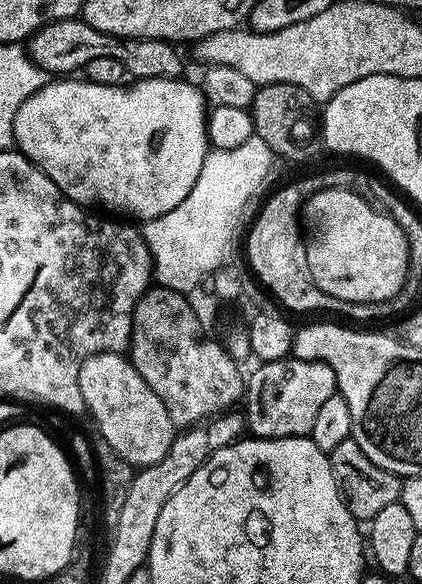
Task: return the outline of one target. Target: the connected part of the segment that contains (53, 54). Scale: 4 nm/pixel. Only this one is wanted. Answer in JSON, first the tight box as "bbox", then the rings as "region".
{"bbox":[26,18,185,80],"region":[[[82,18],[55,20],[44,24],[30,37],[26,47],[32,60],[50,74],[76,74],[84,70],[94,58],[110,55],[126,64],[127,75],[137,80],[175,80],[185,75],[184,60],[180,57],[181,49],[175,43],[167,40],[126,40],[111,36],[102,30],[94,30],[94,26],[90,26]]]}

